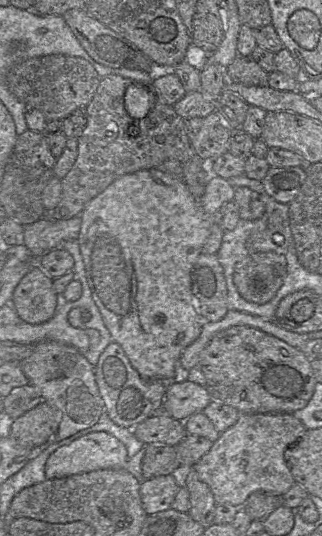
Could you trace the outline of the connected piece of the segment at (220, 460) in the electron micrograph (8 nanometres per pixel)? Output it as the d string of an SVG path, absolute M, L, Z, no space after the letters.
M242 413L231 427L219 434L193 468L209 487L216 504L240 508L254 492L282 496L295 484L285 462L285 450L305 430L303 423L292 413Z

